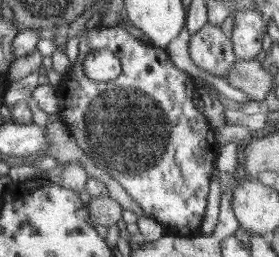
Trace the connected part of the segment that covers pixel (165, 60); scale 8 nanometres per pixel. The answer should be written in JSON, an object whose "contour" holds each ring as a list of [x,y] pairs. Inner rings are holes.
{"contour":[[[96,26],[80,44],[80,56],[71,64],[68,75],[58,86],[60,114],[78,145],[90,156],[97,167],[111,174],[142,207],[164,228],[176,235],[197,236],[208,214],[208,196],[212,175],[218,168],[223,145],[204,111],[196,105],[194,94],[199,90],[190,72],[180,70],[168,50],[144,43],[125,27]],[[96,50],[113,50],[123,62],[123,73],[118,79],[104,82],[86,73],[86,58]]]}

